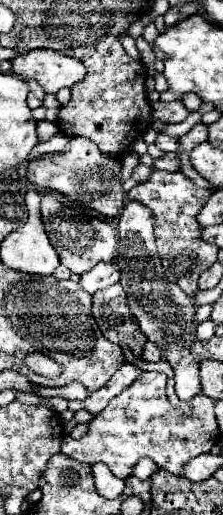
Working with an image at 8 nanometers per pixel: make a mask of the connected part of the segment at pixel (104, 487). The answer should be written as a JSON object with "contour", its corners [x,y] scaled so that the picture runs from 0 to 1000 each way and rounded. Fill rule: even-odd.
{"contour":[[[422,899],[413,903],[413,926],[430,938],[430,953],[475,965],[475,969],[520,969],[520,961],[547,961],[556,950],[556,934],[520,930],[493,911],[457,899]]]}

